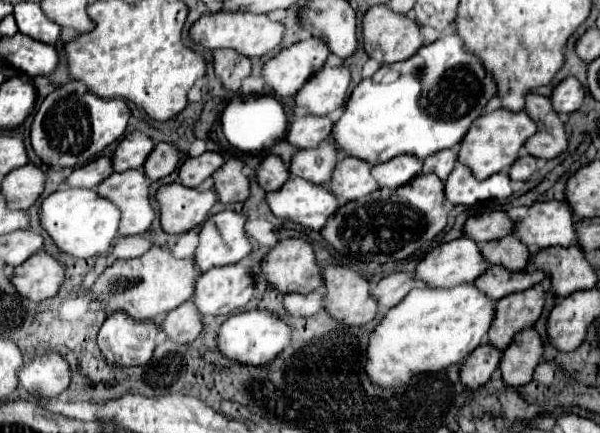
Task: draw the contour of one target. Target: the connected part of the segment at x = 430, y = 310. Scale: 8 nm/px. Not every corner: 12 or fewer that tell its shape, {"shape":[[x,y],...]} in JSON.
{"shape":[[475,284],[415,288],[369,338],[383,388],[461,364],[495,302]]}

